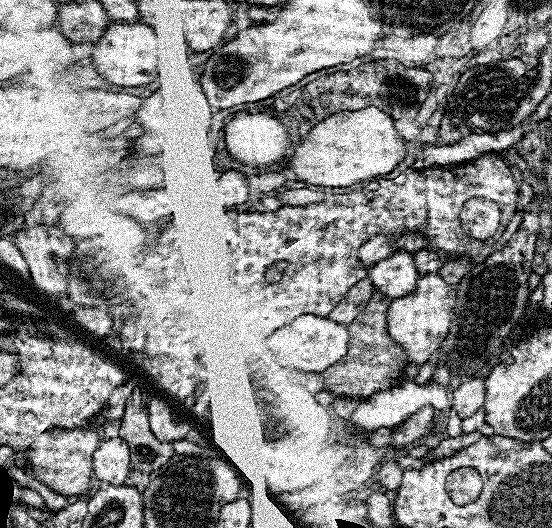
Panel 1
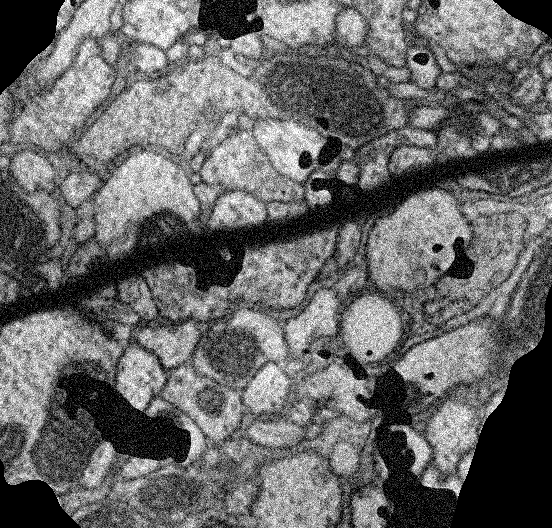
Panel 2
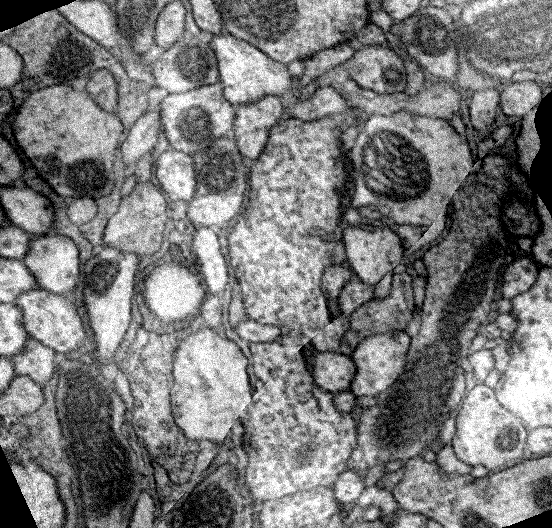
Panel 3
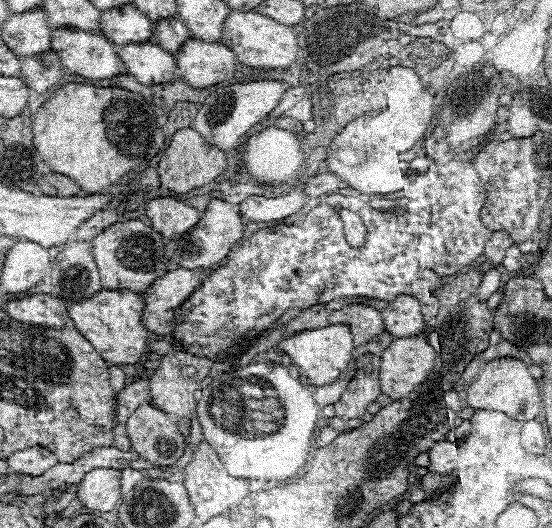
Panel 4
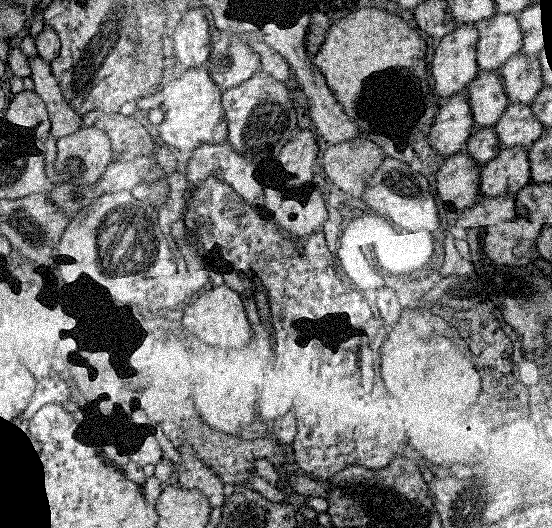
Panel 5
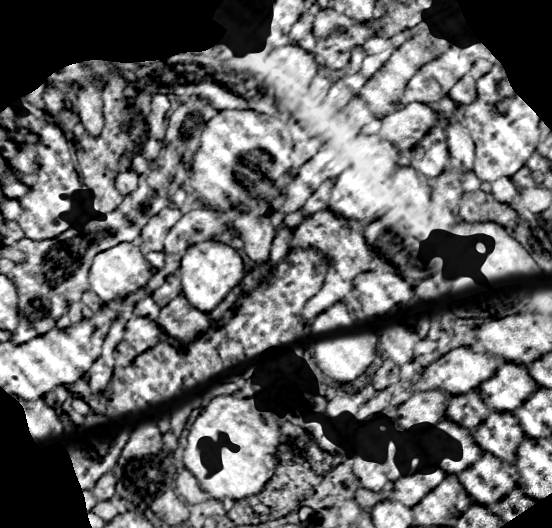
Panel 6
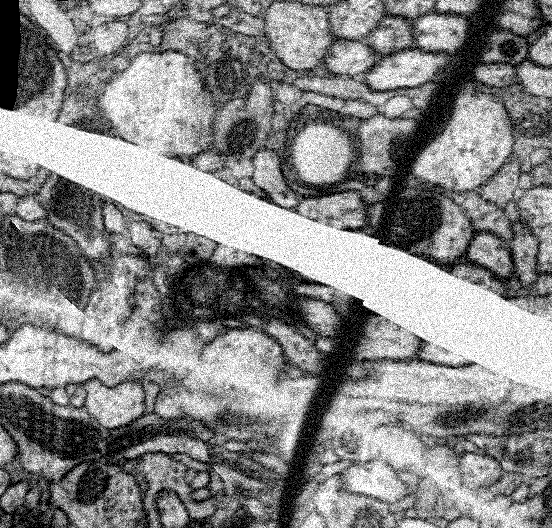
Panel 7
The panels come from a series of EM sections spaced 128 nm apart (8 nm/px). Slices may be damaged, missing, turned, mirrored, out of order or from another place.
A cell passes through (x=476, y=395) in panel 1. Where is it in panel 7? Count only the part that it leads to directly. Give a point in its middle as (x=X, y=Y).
(x=110, y=523)

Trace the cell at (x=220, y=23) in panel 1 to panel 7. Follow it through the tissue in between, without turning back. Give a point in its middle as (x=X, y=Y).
(x=296, y=33)

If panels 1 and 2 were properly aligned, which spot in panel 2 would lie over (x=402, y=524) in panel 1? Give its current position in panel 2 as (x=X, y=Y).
(x=124, y=27)

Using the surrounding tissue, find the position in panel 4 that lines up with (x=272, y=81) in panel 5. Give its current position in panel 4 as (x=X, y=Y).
(x=100, y=242)

